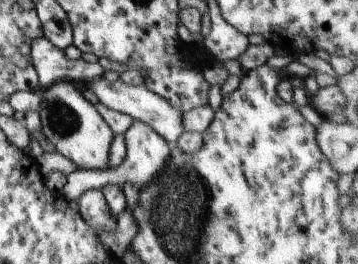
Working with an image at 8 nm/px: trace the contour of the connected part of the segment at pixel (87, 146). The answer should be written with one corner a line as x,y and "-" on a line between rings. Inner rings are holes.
70,81
57,82
39,94
42,98
38,108
41,131
46,140
55,146
55,150
74,162
78,170
99,172
108,169
113,133
94,105
88,102

